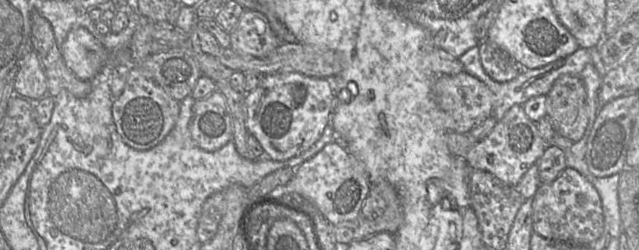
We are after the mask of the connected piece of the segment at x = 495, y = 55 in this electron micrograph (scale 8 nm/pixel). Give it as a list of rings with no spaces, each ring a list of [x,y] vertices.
[[[484,40],[477,47],[485,73],[496,82],[507,82],[520,74],[518,63],[498,45]]]

